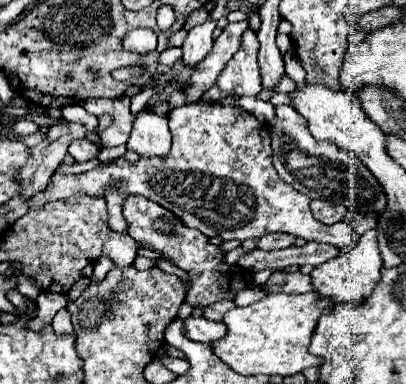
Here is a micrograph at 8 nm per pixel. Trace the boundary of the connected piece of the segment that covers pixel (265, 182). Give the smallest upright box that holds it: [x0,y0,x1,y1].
[28,104,358,248]

